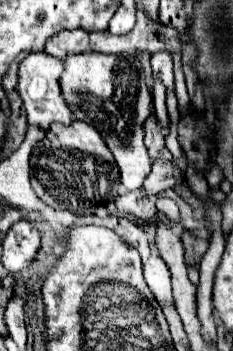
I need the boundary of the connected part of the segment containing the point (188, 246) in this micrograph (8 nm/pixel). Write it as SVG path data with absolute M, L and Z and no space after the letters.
M187 230L181 232L181 240L183 240L183 246L185 246L185 260L190 265L201 260L203 254L207 252L207 248L209 248L209 240L197 238L197 236L193 236Z

